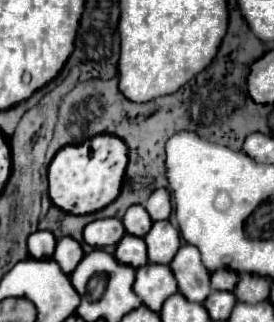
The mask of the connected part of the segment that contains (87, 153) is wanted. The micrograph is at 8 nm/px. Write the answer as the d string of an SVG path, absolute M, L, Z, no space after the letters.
M95 135L81 145L63 147L49 165L49 197L53 205L73 215L87 215L107 207L123 185L127 145L115 135Z

